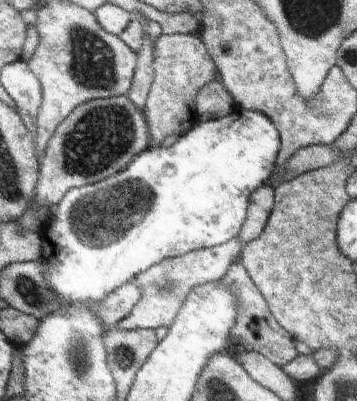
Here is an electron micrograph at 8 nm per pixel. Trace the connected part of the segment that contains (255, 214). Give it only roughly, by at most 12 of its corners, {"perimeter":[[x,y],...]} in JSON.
{"perimeter":[[267,182],[250,196],[237,238],[243,248],[264,231],[274,205]]}

